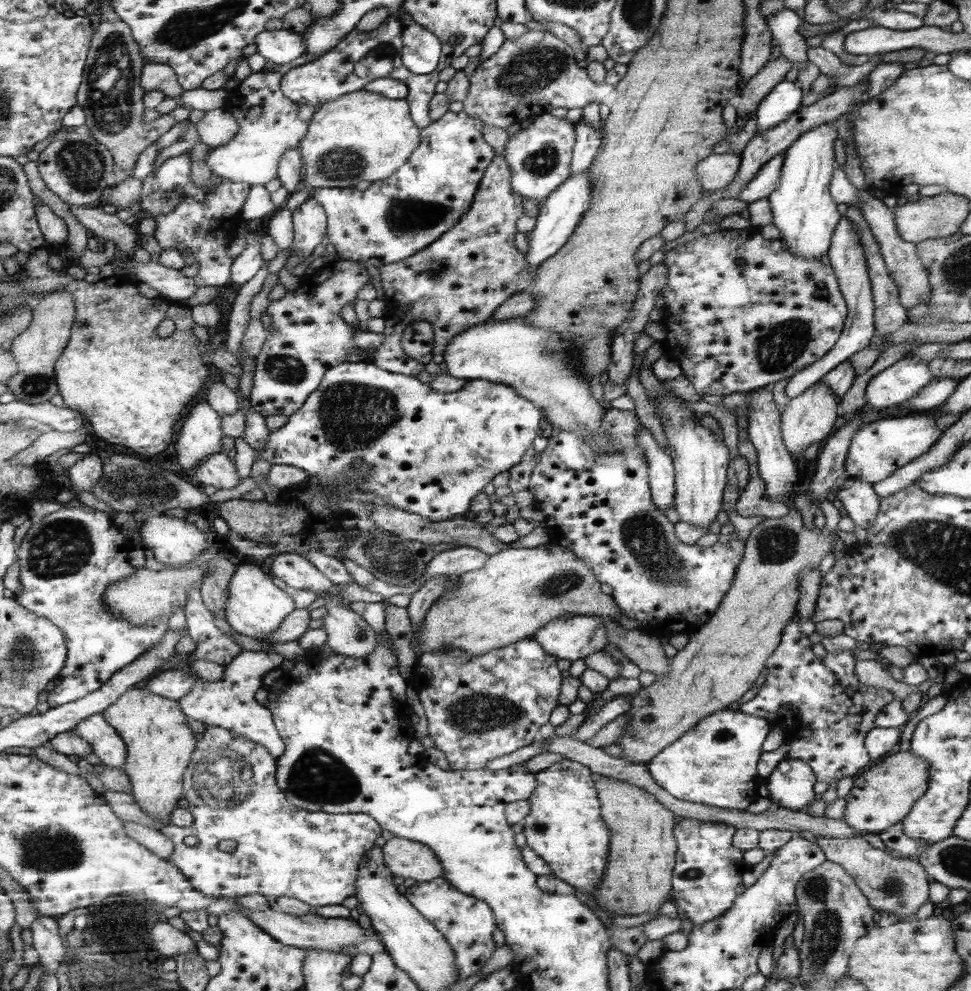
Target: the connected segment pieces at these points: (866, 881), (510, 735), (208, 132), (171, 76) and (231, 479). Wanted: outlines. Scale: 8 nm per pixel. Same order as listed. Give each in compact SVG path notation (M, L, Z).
M817 836L817 845L826 853L830 862L845 867L861 887L873 908L898 915L902 920L910 919L928 902L928 871L918 861L895 855L888 850L872 847L863 837L832 838Z
M533 637L523 639L502 649L492 650L488 654L482 654L482 656L466 656L466 654L460 652L460 650L430 652L430 654L422 654L422 656L419 656L414 670L414 677L418 678L419 681L419 686L416 686L416 690L418 690L419 700L423 704L428 720L429 736L434 740L435 747L446 755L451 769L468 771L482 770L482 768L486 768L486 762L492 762L494 758L505 757L506 754L512 754L516 750L533 744L534 738L536 738L536 734L538 734L538 728L548 722L550 712L558 706L558 698L561 696L560 680L562 680L562 674L560 674L560 668L556 666L556 662L558 662L558 660L556 660L552 654L549 654L549 652L542 647L542 644L536 642Z
M215 108L204 113L204 117L195 124L198 129L198 135L202 143L210 148L226 145L228 140L234 139L240 130L237 118L226 108Z
M146 62L141 73L141 85L146 91L161 90L166 96L174 97L178 106L181 102L181 84L175 70L164 63Z
M217 452L205 458L197 464L193 472L198 482L206 487L217 488L217 490L234 488L241 481L234 461L224 452Z

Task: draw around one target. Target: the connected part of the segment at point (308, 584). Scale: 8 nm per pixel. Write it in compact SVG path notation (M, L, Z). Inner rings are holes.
M280 553L268 562L268 572L282 578L289 590L309 589L314 594L323 594L334 584L306 557L298 553Z

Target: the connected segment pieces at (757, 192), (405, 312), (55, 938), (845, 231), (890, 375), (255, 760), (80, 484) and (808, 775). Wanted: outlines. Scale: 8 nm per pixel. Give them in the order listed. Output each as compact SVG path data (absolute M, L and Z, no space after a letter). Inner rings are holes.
M784 153L772 157L772 160L768 160L760 168L756 177L746 186L746 189L738 194L736 200L744 200L744 202L750 204L758 200L767 199L770 193L778 188L783 161Z
M504 156L494 157L493 163L485 171L473 205L470 206L461 221L453 225L432 245L428 245L410 258L393 265L382 265L379 269L374 270L379 281L377 286L384 291L383 301L386 309L383 315L385 319L385 329L382 332L384 340L374 349L375 355L372 358L376 366L392 373L416 377L425 370L426 364L408 356L401 345L404 331L415 320L427 320L432 325L434 333L432 362L439 364L444 361L444 352L454 337L471 326L488 321L503 302L519 292L528 290L533 285L534 279L537 278L538 265L530 266L526 262L525 253L520 252L515 245L516 222L524 213L524 198L512 189L510 179L512 179L512 170L508 162L504 160Z
M40 915L30 926L33 947L38 952L43 974L54 975L60 963L65 959L67 948L60 936L57 917Z
M841 218L841 223L838 224L836 232L831 240L831 248L828 250L828 258L833 266L833 271L836 272L838 283L840 284L841 293L848 303L849 316L846 320L845 328L838 340L836 346L830 349L820 360L813 362L804 370L789 377L790 381L786 384L785 394L788 398L794 398L801 395L807 388L810 388L837 364L842 364L848 361L849 358L858 350L866 348L871 343L873 336L876 334L874 324L875 304L873 303L873 292L871 290L870 278L868 278L867 260L864 256L863 246L859 243L857 234L852 230L851 222Z
M904 357L870 379L865 389L870 410L900 408L934 378L927 362Z
M206 725L205 731L197 734L197 749L192 755L192 761L184 776L185 798L193 813L193 823L187 827L176 826L170 823L161 828L167 838L174 843L174 852L171 854L170 861L185 873L185 877L189 878L189 881L198 891L210 897L235 898L248 894L260 894L266 899L270 897L276 899L280 896L294 898L313 908L316 906L342 905L344 898L356 894L357 878L361 872L361 862L365 859L365 854L374 846L374 840L382 834L382 828L380 828L380 824L371 815L366 813L332 814L295 807L277 782L277 768L277 759L270 755L270 751L266 750L266 746L252 742L249 738L238 736L232 730L226 730L220 726ZM190 835L198 836L198 845L188 846L188 844L184 843L184 838ZM220 840L236 840L237 847L233 852L224 852L218 848Z
M84 454L74 466L67 468L65 473L70 478L72 492L91 492L93 486L101 480L104 468L104 462L98 455Z
M796 758L783 759L766 778L769 798L774 804L802 810L814 802L817 775L808 763Z

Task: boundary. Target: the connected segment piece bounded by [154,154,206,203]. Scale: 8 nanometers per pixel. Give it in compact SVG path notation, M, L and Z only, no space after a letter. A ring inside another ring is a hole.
M186 154L168 158L155 176L155 190L166 194L184 193L186 197L195 199L200 203L204 201L205 191L194 185L191 178L192 160Z

